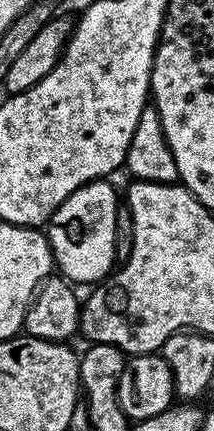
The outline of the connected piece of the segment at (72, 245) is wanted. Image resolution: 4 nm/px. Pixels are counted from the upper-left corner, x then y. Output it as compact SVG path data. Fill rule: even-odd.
M108 180L88 182L78 188L53 212L47 223L46 233L48 243L52 246L55 269L73 284L99 284L113 273L117 265L114 236L118 199L110 183Z

